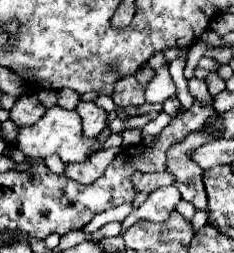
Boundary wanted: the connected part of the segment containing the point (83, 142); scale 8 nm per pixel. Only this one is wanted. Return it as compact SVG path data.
M60 106L50 108L42 120L34 126L20 128L16 136L16 148L28 158L28 160L38 160L38 158L48 158L52 154L58 154L64 164L68 162L82 162L90 156L90 146L96 144L98 140L88 140L82 134L82 120L76 110L64 110Z

